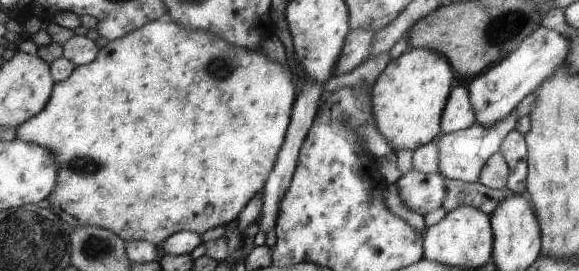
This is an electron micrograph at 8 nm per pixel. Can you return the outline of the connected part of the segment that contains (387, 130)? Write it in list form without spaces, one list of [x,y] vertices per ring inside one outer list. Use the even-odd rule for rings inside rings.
[[[407,49],[390,61],[371,89],[373,124],[393,151],[415,151],[440,135],[447,97],[452,93],[453,68],[443,54],[430,49]]]

